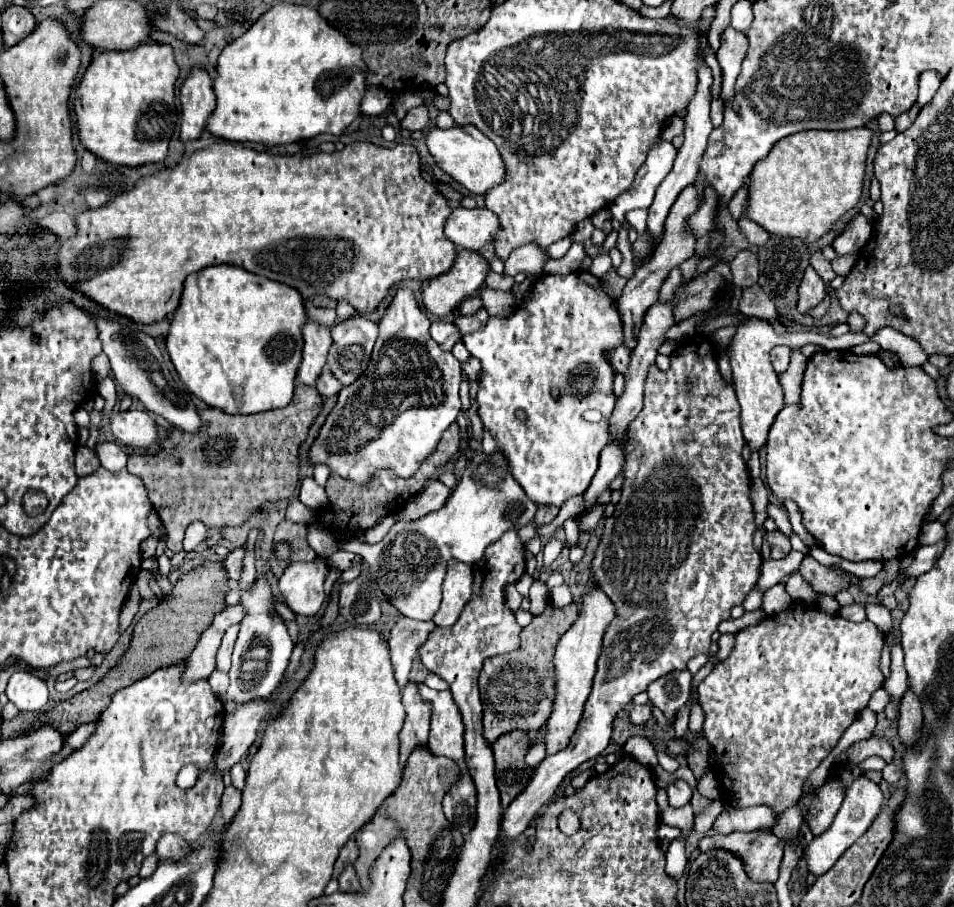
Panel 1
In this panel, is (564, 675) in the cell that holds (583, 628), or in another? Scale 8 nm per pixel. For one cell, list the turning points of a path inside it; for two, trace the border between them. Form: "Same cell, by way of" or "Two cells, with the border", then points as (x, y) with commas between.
Same cell, by way of (582, 652)

